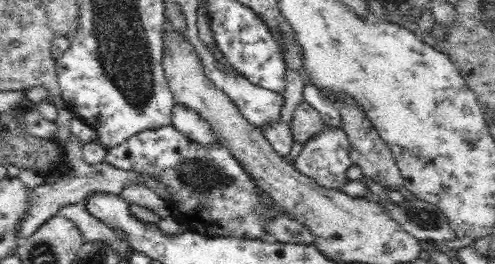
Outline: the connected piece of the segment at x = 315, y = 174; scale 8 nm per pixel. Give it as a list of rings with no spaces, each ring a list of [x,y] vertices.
[[[326,125],[316,138],[304,144],[293,164],[321,187],[340,191],[350,181],[346,171],[353,164],[351,160],[350,142],[344,129]]]

